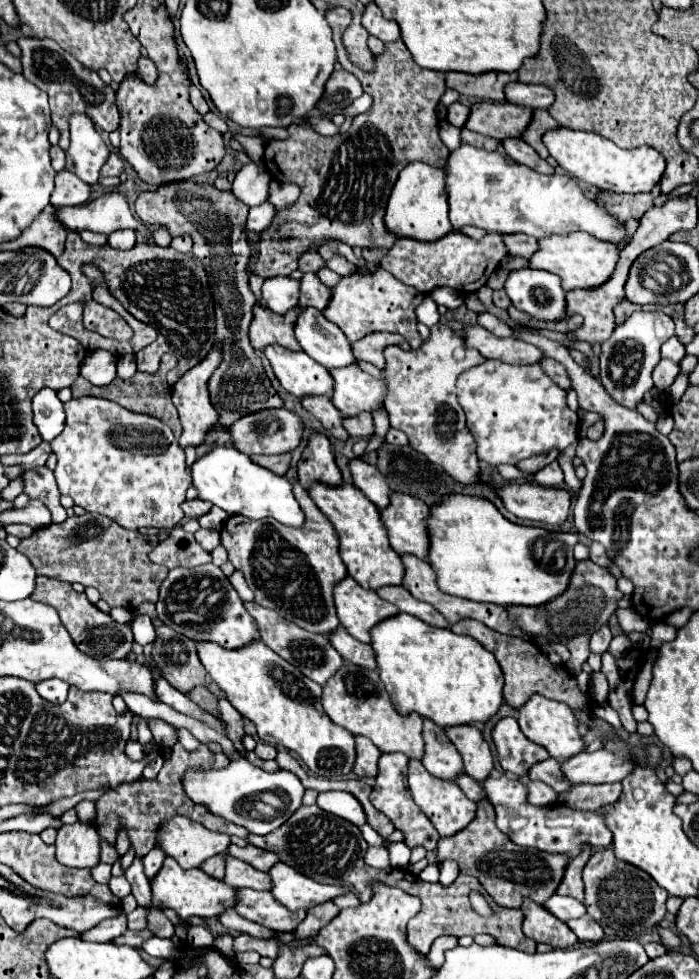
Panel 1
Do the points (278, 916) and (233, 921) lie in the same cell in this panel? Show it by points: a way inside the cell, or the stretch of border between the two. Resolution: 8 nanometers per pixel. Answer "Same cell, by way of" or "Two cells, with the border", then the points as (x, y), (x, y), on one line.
Two cells, with the border (235, 909), (239, 916), (274, 931)

